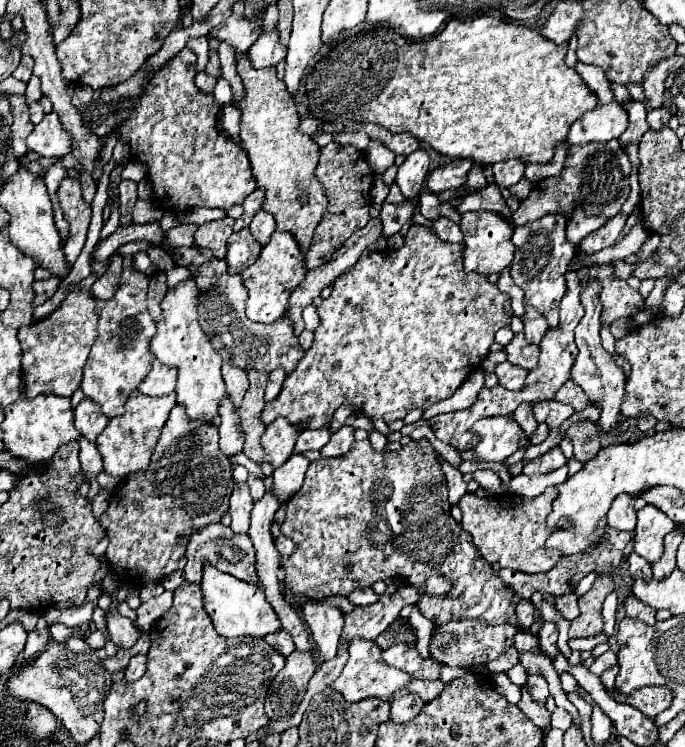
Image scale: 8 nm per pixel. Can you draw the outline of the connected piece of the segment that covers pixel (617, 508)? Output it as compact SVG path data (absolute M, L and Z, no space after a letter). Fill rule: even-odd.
M621 495L613 501L609 513L607 513L607 523L613 529L619 531L633 531L635 529L635 497Z

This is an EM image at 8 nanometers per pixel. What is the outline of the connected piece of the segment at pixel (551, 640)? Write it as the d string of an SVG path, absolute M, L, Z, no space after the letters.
M543 623L539 631L539 647L551 661L555 661L557 655L561 655L561 651L557 649L557 625L555 623Z

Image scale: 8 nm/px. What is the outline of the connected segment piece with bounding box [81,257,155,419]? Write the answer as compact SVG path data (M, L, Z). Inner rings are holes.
M125 257L117 293L113 299L97 303L97 341L93 343L83 367L81 391L87 399L99 403L101 411L109 419L125 413L129 393L137 389L139 381L145 379L155 361L153 353L149 351L149 343L155 335L155 321L147 313L147 283L149 277L145 273L131 271L131 257Z

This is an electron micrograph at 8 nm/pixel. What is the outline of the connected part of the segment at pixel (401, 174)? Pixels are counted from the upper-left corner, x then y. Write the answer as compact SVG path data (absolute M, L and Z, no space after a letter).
M417 149L405 157L403 165L399 165L395 183L399 185L405 199L413 199L421 191L423 181L429 173L429 163L431 163L429 153L425 149Z

